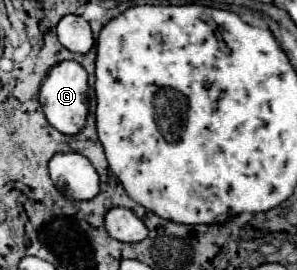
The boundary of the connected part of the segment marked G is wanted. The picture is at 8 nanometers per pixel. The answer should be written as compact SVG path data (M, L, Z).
M64 60L60 64L56 64L48 76L44 78L44 84L40 88L40 104L44 108L44 114L48 118L48 122L62 134L66 136L76 136L84 124L86 124L86 116L90 110L90 100L88 100L88 74L82 68L82 64L72 62L72 60Z

